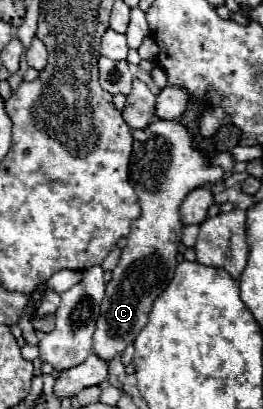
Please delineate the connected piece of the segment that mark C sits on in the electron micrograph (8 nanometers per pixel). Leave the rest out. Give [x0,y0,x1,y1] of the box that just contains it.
[94,120,224,360]

